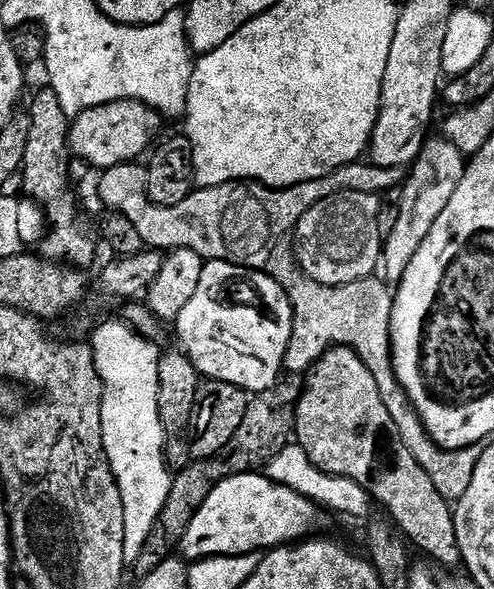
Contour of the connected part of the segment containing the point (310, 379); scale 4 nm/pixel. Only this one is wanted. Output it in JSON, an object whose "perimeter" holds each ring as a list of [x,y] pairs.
{"perimeter":[[[333,346],[304,375],[305,387],[302,385],[297,399],[297,421],[295,423],[295,442],[307,452],[307,456],[323,472],[343,476],[347,480],[355,480],[378,507],[389,509],[388,517],[395,523],[398,531],[414,547],[418,546],[427,557],[445,568],[457,568],[462,565],[459,540],[455,536],[455,520],[450,499],[439,496],[439,485],[407,452],[403,440],[399,440],[399,428],[395,428],[395,420],[391,420],[391,412],[387,412],[383,404],[383,396],[379,396],[379,384],[375,384],[375,376],[371,376],[371,368],[363,364],[356,352],[346,346]]]}

